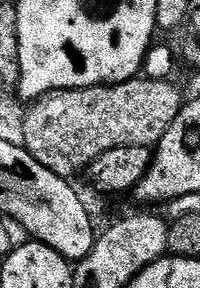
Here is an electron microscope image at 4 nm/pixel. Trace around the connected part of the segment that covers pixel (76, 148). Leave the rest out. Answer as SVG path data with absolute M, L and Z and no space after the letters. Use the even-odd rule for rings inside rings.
M137 77L125 83L110 83L98 87L75 87L51 91L35 100L32 107L24 115L24 139L22 146L38 161L38 165L46 165L50 173L69 181L75 175L83 176L93 161L102 157L102 153L110 153L110 149L118 149L122 145L157 146L165 135L175 117L184 104L179 89L169 80Z

